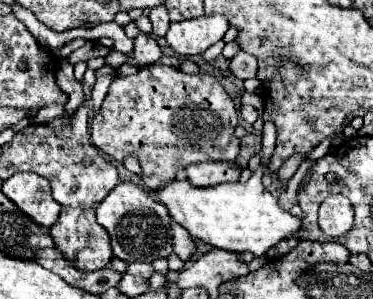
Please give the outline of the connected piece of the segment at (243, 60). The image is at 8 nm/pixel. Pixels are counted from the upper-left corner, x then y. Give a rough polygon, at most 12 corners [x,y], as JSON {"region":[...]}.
{"region":[[238,53],[230,59],[230,69],[238,79],[256,77],[254,55]]}

